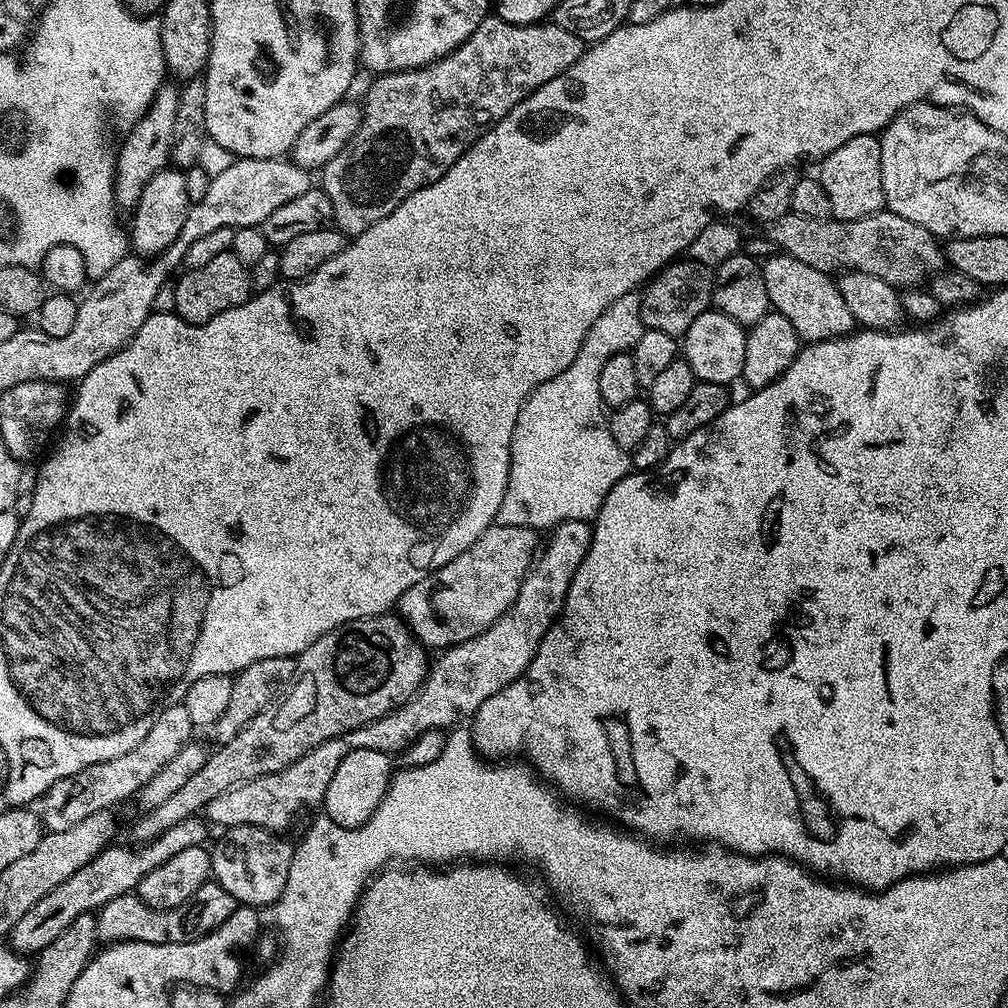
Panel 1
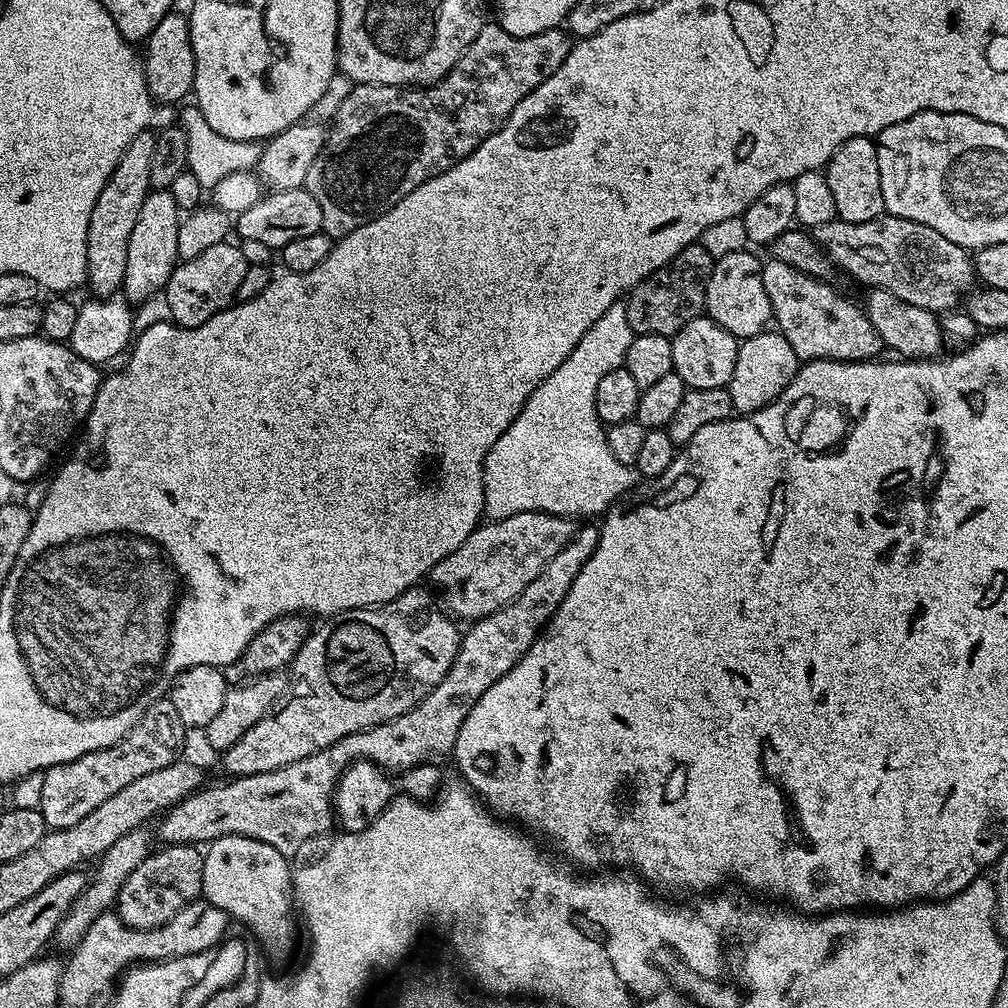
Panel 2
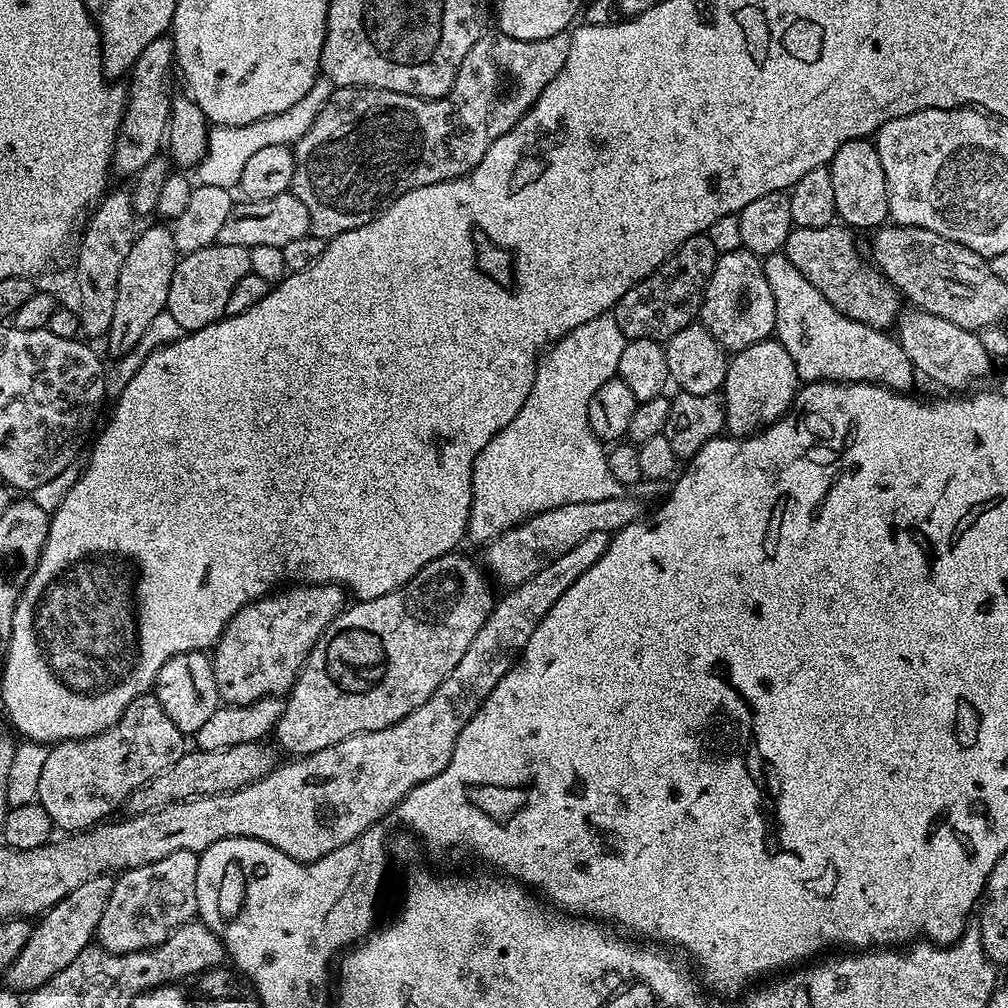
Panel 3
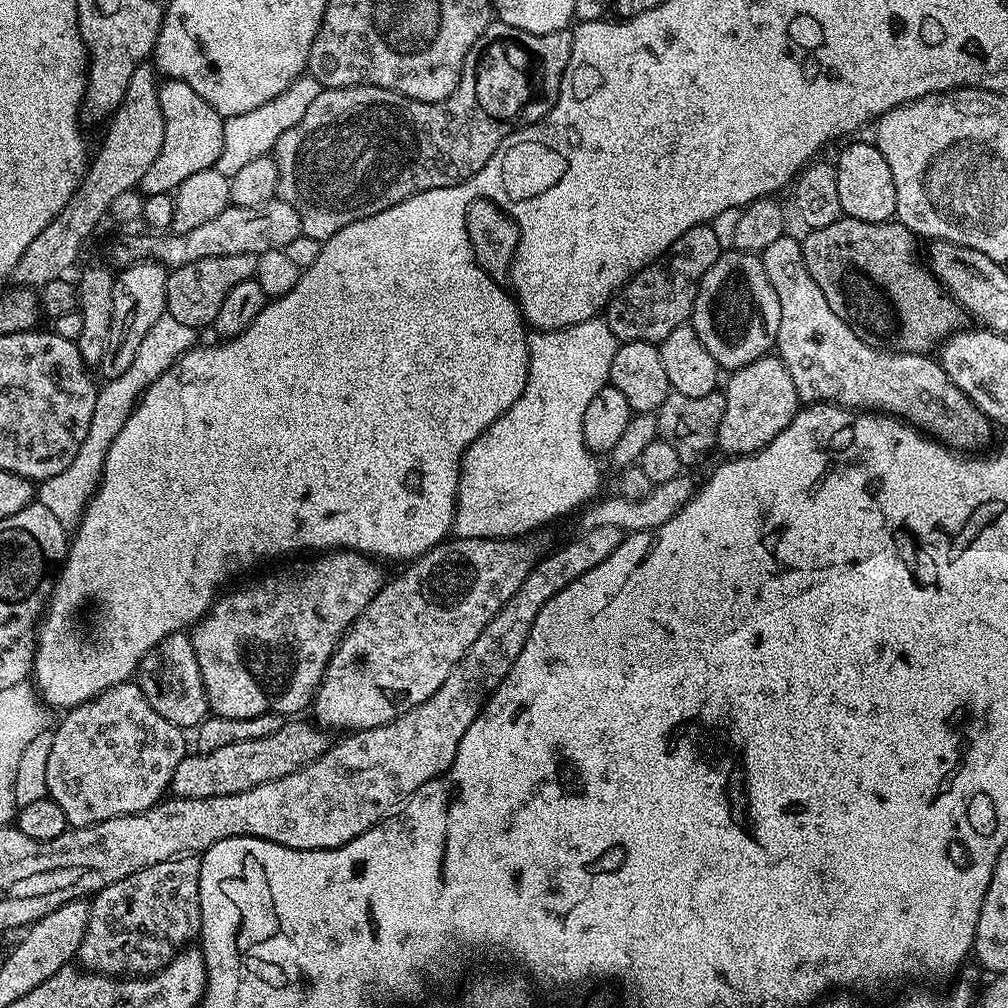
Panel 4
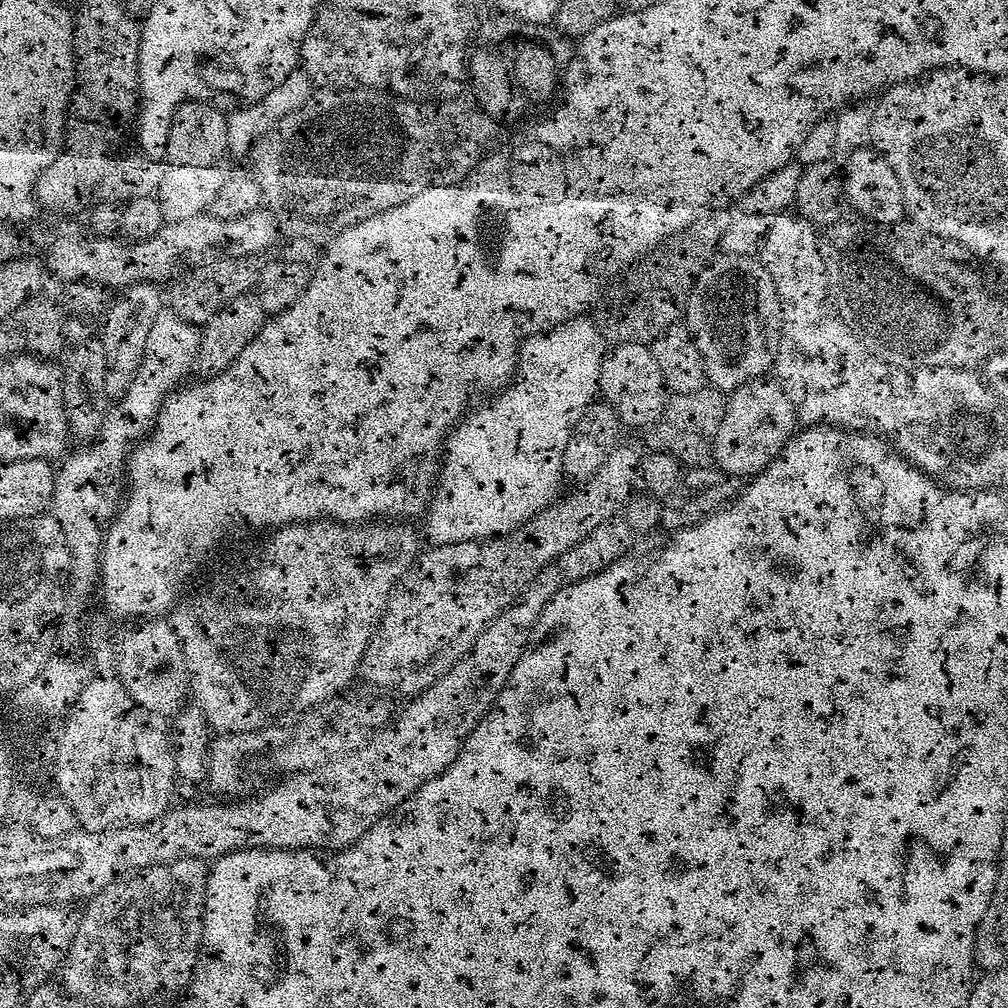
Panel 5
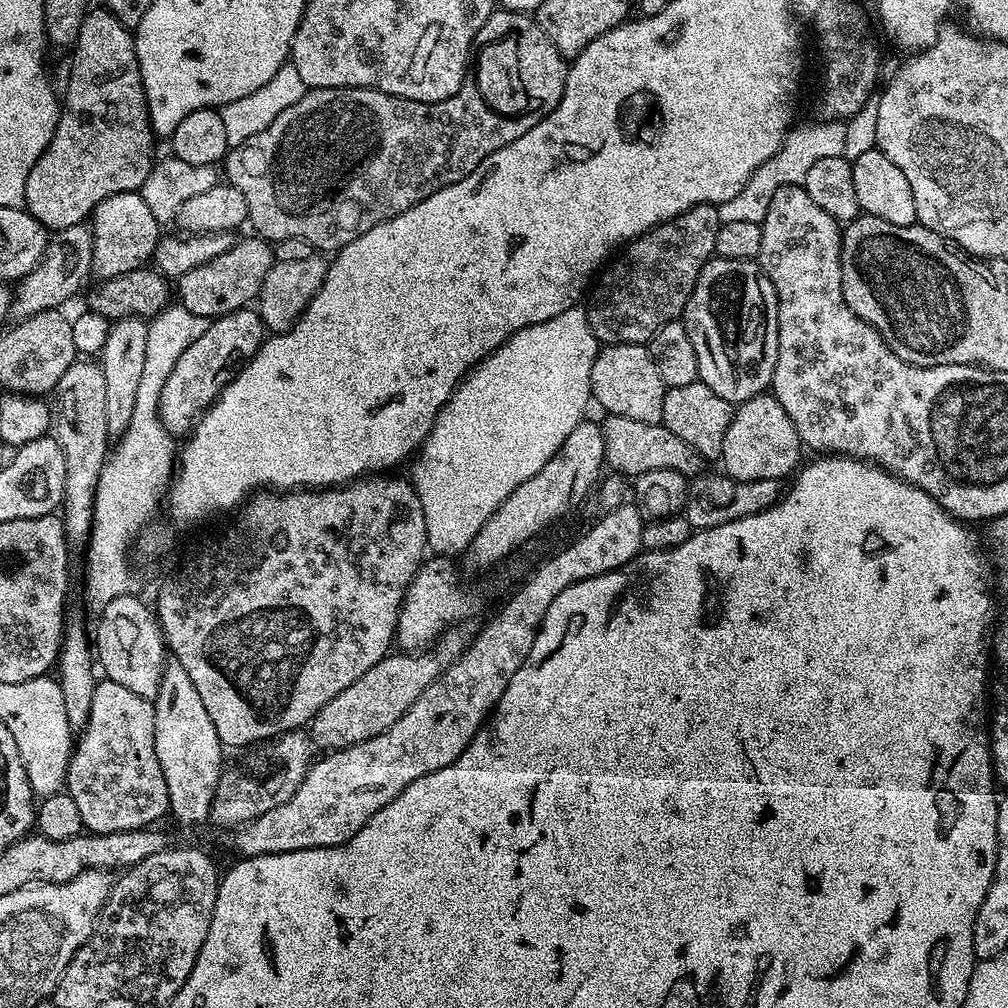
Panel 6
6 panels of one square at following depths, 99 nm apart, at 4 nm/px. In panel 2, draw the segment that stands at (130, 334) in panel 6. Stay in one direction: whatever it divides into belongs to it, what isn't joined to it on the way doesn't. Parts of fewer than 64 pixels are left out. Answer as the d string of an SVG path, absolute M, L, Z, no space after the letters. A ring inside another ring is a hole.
M149 191L146 202L142 202L142 214L138 214L138 223L134 225L134 230L130 230L130 246L126 249L122 295L133 305L139 306L168 285L170 274L178 263L178 226L181 219L182 213L171 191Z

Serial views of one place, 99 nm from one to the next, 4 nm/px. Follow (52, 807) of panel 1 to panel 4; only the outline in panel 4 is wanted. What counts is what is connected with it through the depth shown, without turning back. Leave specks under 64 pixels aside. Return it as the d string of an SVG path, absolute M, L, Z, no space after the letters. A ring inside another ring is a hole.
M129 682L107 688L77 708L67 709L61 716L64 717L61 720L59 717L51 733L52 745L44 760L44 784L48 787L47 799L62 806L69 829L93 828L98 822L106 822L110 818L133 816L150 810L165 799L174 770L178 770L178 762L182 762L190 744L184 741L185 729L174 726L174 722L166 722L166 718L162 718L162 714L146 702L139 683Z

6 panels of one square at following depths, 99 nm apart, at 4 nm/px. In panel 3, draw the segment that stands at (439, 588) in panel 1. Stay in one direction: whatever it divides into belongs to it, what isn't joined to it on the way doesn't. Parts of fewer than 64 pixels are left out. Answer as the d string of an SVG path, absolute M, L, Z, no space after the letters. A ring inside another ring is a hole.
M625 494L614 498L602 498L602 502L570 502L554 510L539 512L522 523L515 524L510 530L489 542L483 549L483 563L486 568L488 563L487 571L497 585L505 584L503 587L511 590L534 578L538 570L546 570L546 566L550 566L554 558L562 558L562 554L574 550L574 546L578 546L578 542L583 542L589 534L615 534L630 526L635 520L641 519L646 509L639 503L643 504L635 495Z

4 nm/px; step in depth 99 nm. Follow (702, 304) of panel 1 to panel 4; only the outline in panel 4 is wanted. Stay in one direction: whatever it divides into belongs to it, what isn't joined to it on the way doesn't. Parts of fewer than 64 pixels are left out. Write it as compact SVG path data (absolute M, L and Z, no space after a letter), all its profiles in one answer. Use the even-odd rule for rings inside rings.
M711 223L699 224L686 230L686 234L682 234L674 246L663 252L653 264L647 264L641 272L636 273L608 303L606 319L617 341L641 340L659 345L666 334L670 334L670 330L689 323L698 286L706 270L714 266L721 254L722 249Z

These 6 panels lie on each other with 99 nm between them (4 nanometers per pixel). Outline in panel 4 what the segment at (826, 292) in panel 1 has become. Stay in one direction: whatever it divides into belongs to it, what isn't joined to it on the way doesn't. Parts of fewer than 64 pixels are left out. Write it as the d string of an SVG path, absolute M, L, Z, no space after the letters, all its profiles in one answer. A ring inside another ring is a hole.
M791 234L778 238L778 242L766 246L762 254L766 278L774 286L774 294L778 294L778 306L782 306L782 318L776 335L775 351L780 361L790 370L790 378L794 382L794 390L798 390L801 401L808 404L838 404L842 408L857 410L875 410L905 420L921 432L929 435L941 444L955 448L965 454L984 450L993 443L993 421L986 413L978 410L974 402L942 370L939 359L919 352L886 352L871 348L834 310L830 310L830 302L826 302L826 294L818 290L818 282L810 278L806 270L806 262L802 258L801 241L795 240Z

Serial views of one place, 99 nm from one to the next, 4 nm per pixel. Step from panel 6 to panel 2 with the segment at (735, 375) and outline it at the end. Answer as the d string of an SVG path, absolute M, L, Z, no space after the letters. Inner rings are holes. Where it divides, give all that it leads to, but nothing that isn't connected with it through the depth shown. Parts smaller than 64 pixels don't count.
M752 250L726 254L725 256L715 257L712 273L706 282L706 298L704 299L704 312L722 330L730 330L730 334L736 336L737 341L749 340L751 336L757 336L759 332L765 331L772 320L772 307L770 298L766 298L766 286L762 286L760 269L762 267L761 257L756 257Z

